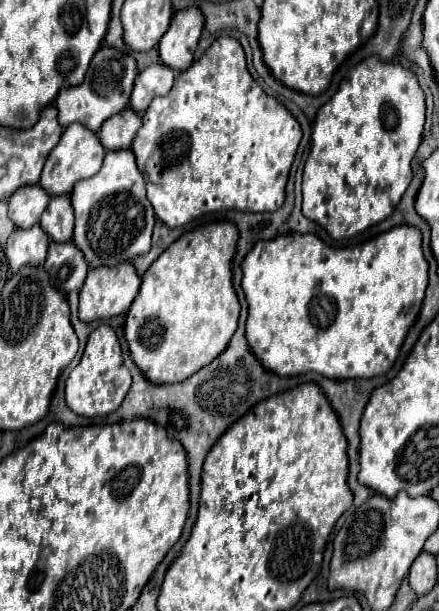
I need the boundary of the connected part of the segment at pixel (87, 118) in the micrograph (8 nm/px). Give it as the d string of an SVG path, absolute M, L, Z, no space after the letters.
M102 47L92 59L92 67L88 67L88 75L84 77L84 83L76 87L68 87L60 91L60 95L56 97L60 125L66 129L70 123L78 121L96 133L108 117L116 115L128 105L136 75L138 75L138 69L134 67L132 57L122 55L112 47Z

